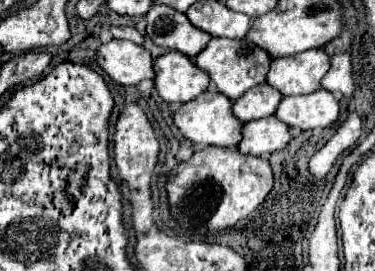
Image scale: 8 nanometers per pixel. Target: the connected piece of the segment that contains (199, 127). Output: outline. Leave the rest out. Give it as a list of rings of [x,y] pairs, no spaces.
[[[208,88],[198,98],[182,104],[174,112],[174,124],[180,128],[180,132],[192,140],[196,146],[236,146],[242,140],[242,122],[232,112],[232,100],[228,96],[222,96],[216,88]]]

